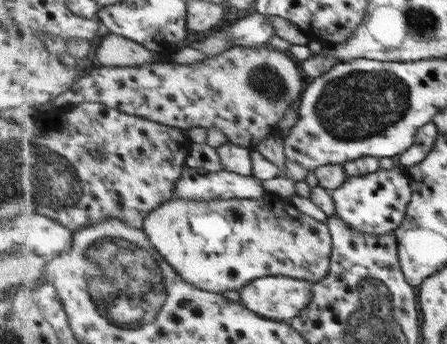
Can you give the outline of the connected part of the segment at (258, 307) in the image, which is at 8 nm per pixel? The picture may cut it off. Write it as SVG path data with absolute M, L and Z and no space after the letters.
M266 276L246 284L239 292L240 302L260 316L290 322L312 303L312 286L309 280Z

